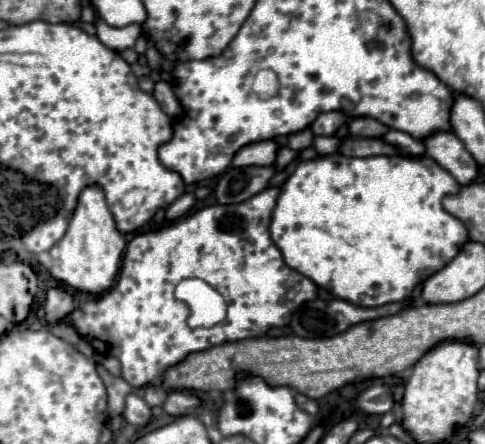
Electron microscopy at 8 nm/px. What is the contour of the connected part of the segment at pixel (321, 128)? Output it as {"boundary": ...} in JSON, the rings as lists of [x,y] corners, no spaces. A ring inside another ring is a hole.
{"boundary":[[[325,112],[325,114],[317,116],[317,120],[313,122],[311,130],[313,130],[315,136],[331,136],[343,124],[345,124],[345,114],[343,112]]]}

